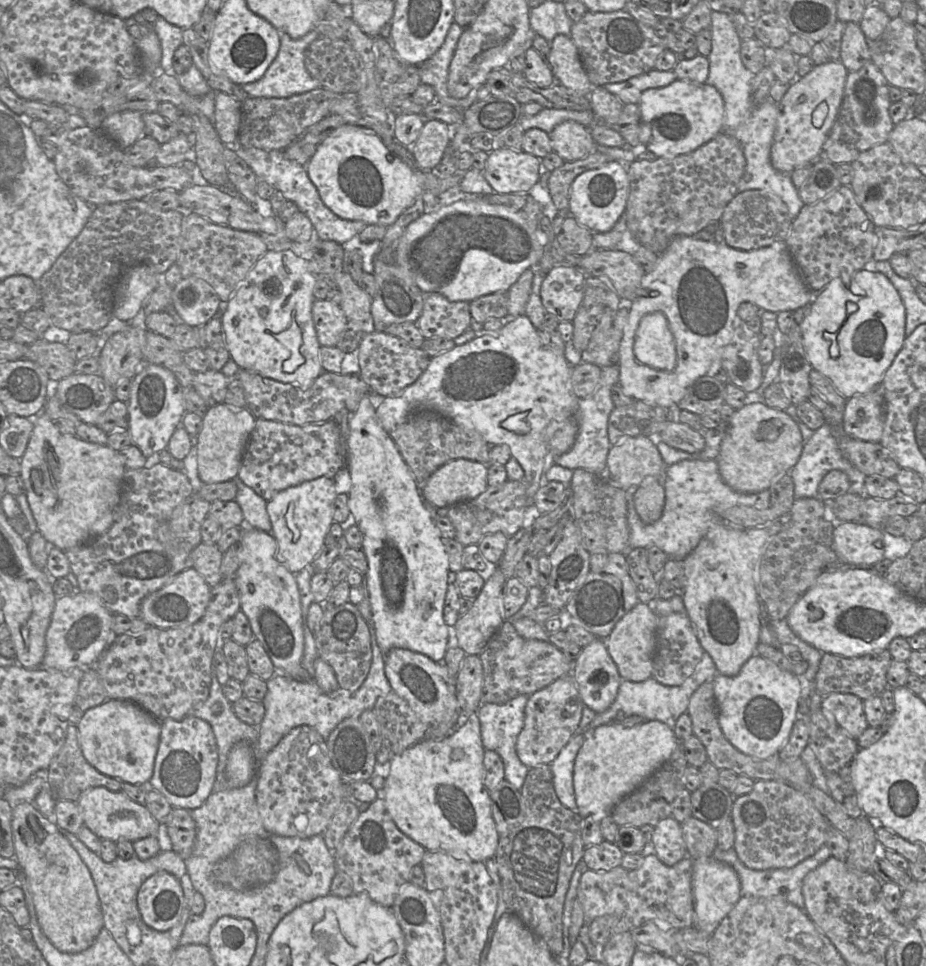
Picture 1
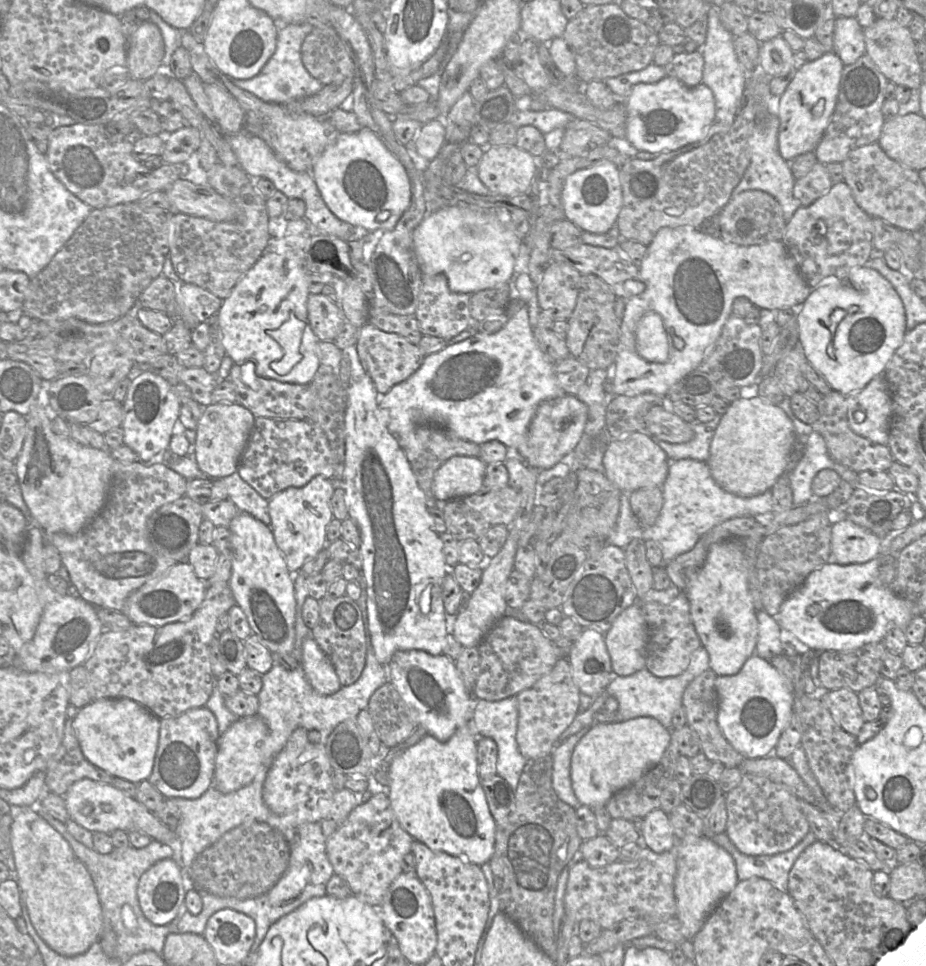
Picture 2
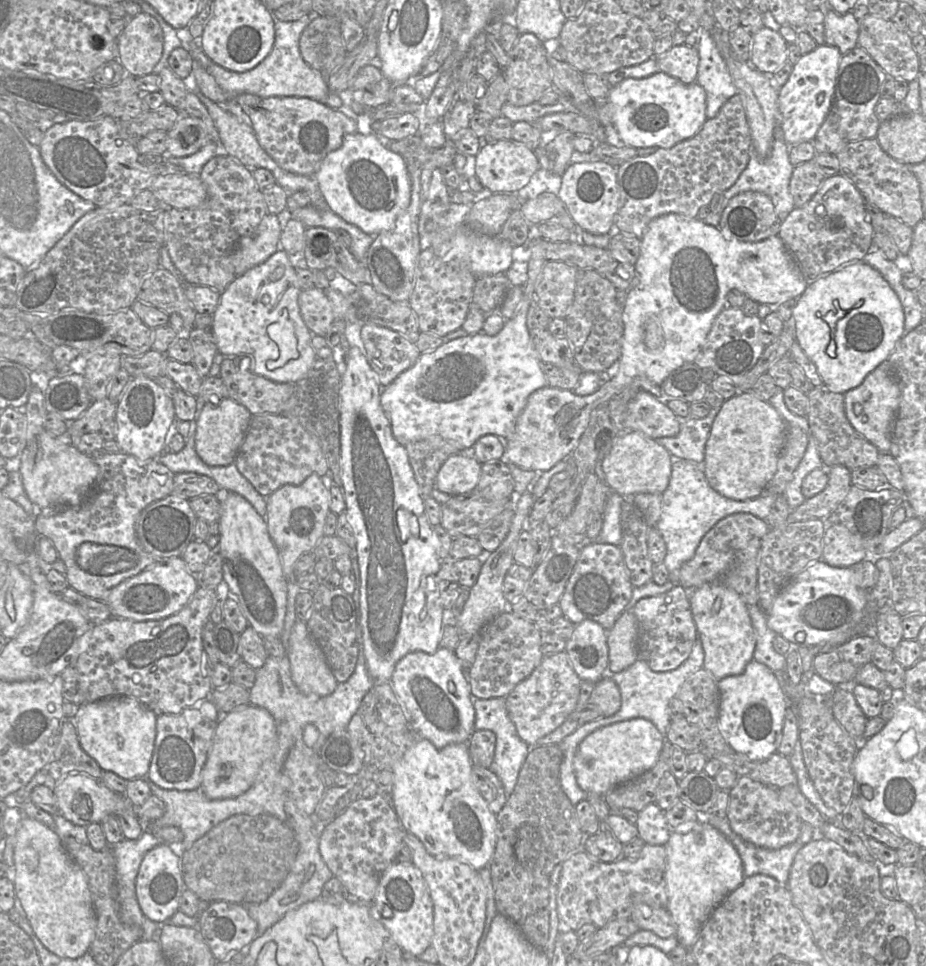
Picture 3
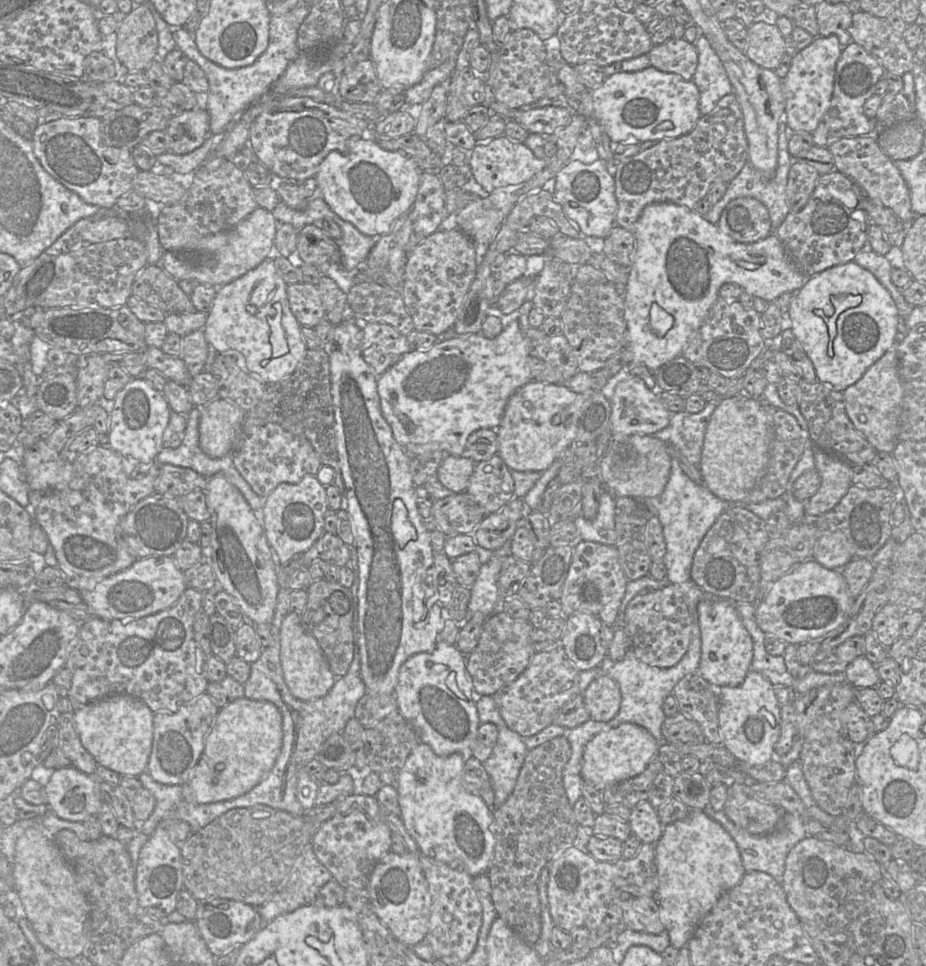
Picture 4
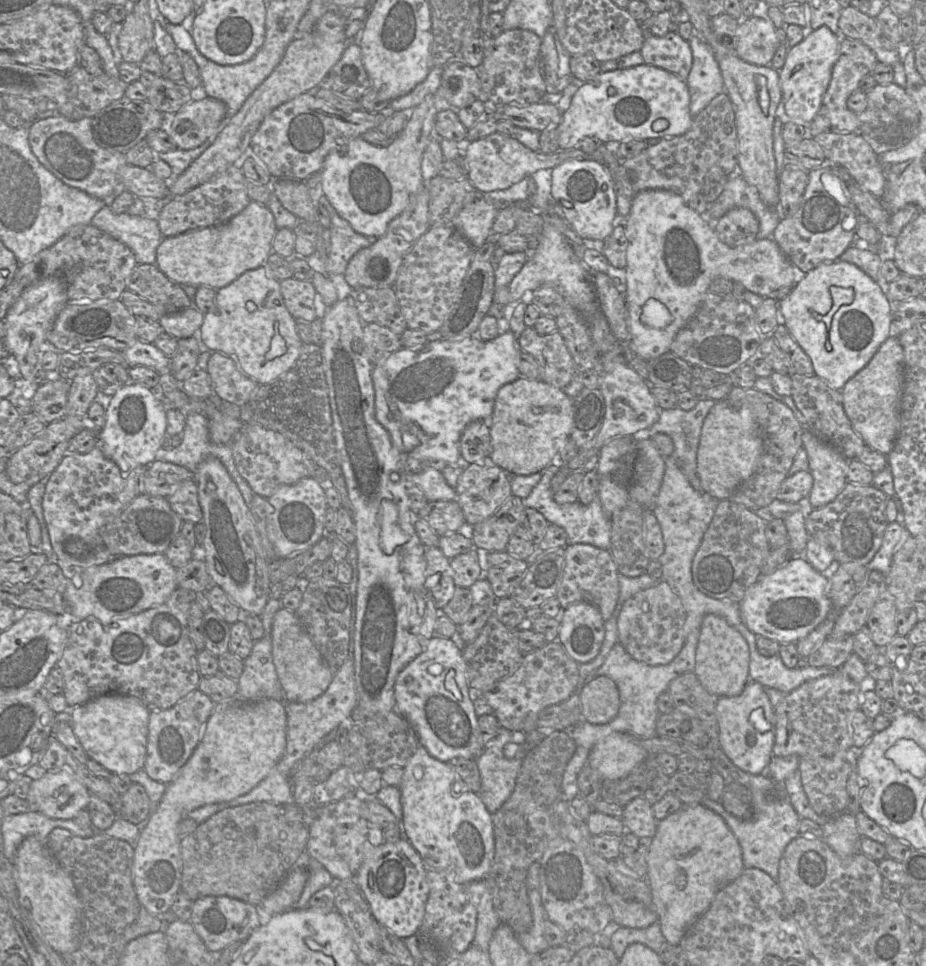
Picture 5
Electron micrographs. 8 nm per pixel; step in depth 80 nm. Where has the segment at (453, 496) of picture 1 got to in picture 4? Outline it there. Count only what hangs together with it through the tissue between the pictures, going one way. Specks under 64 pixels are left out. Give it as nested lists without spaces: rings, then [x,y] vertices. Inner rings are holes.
[[[446,455],[437,470],[437,478],[453,493],[467,489],[476,462],[463,456]]]

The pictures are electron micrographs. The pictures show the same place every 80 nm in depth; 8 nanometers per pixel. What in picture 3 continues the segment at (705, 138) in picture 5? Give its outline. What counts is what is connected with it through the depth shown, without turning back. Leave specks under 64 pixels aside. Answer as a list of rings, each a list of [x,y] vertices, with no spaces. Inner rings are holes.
[[[737,93],[724,103],[715,117],[707,119],[692,138],[671,148],[658,148],[651,155],[636,156],[615,167],[619,188],[619,208],[614,228],[641,240],[649,224],[663,215],[674,213],[687,218],[697,218],[702,206],[708,205],[715,194],[722,194],[736,182],[750,160],[751,150],[752,137],[745,112],[744,96]]]

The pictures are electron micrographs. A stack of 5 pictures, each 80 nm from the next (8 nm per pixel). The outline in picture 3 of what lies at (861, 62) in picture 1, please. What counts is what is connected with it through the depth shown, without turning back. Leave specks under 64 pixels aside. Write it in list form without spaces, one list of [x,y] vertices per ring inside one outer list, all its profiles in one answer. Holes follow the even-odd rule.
[[[830,8],[824,13],[825,44],[835,46],[842,55],[858,46],[859,23],[850,12],[839,14]]]

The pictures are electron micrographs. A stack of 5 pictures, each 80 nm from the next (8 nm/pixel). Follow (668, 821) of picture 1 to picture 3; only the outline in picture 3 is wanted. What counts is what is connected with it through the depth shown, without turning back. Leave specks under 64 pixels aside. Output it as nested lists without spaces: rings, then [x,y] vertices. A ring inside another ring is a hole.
[[[650,803],[638,812],[638,819],[635,824],[640,837],[645,844],[664,846],[671,835],[665,811],[656,803]]]

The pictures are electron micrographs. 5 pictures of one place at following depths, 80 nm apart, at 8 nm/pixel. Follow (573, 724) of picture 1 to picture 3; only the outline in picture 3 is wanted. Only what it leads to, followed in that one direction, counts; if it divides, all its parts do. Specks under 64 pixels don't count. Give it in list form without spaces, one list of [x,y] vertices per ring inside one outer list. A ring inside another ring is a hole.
[[[566,651],[545,654],[533,672],[505,697],[509,717],[528,746],[535,745],[570,717],[578,702],[581,681]]]

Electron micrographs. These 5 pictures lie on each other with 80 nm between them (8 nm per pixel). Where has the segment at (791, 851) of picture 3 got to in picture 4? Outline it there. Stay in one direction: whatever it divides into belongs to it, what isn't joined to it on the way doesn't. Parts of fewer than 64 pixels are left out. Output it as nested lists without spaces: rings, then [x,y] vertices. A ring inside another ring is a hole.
[[[708,805],[703,810],[709,817],[720,823],[736,842],[746,872],[762,871],[771,875],[778,883],[782,883],[785,861],[789,851],[801,840],[808,836],[805,821],[789,812],[784,812],[777,827],[765,835],[754,835],[736,826],[724,810],[716,811]]]

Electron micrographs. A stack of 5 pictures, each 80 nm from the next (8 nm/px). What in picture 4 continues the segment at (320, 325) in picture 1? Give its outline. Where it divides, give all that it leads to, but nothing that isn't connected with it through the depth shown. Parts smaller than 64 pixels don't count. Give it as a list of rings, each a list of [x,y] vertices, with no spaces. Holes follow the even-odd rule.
[[[295,283],[287,285],[289,307],[301,326],[314,328],[326,317],[321,294],[316,285]]]

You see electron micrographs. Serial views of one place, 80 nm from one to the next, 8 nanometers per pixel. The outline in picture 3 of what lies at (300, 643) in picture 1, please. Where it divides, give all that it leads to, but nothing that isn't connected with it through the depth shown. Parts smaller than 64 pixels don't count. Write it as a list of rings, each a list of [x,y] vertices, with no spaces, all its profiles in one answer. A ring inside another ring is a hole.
[[[220,489],[215,496],[221,505],[219,553],[228,594],[238,602],[249,626],[262,638],[280,638],[286,615],[288,580],[269,535],[266,519],[235,492]]]

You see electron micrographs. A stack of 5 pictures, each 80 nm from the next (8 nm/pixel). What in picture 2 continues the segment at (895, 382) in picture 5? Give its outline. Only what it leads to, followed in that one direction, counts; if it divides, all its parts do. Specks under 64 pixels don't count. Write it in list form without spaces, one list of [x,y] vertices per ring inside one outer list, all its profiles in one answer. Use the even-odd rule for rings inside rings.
[[[884,373],[875,376],[863,389],[846,396],[846,405],[853,432],[874,443],[888,444],[892,398]]]

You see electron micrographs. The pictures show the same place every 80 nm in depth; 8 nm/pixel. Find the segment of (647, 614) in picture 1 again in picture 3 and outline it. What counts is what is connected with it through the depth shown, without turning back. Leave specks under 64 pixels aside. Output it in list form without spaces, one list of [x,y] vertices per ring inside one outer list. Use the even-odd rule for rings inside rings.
[[[625,610],[607,633],[610,672],[621,672],[638,659],[637,641],[637,619],[633,610]]]

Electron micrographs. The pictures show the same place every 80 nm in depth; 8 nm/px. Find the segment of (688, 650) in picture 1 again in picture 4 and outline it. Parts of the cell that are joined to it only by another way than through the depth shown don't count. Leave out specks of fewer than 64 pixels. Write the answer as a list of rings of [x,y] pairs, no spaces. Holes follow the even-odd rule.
[[[668,584],[658,590],[638,594],[626,607],[623,628],[629,649],[639,660],[659,668],[676,665],[687,652],[692,630],[692,618],[683,592]]]

